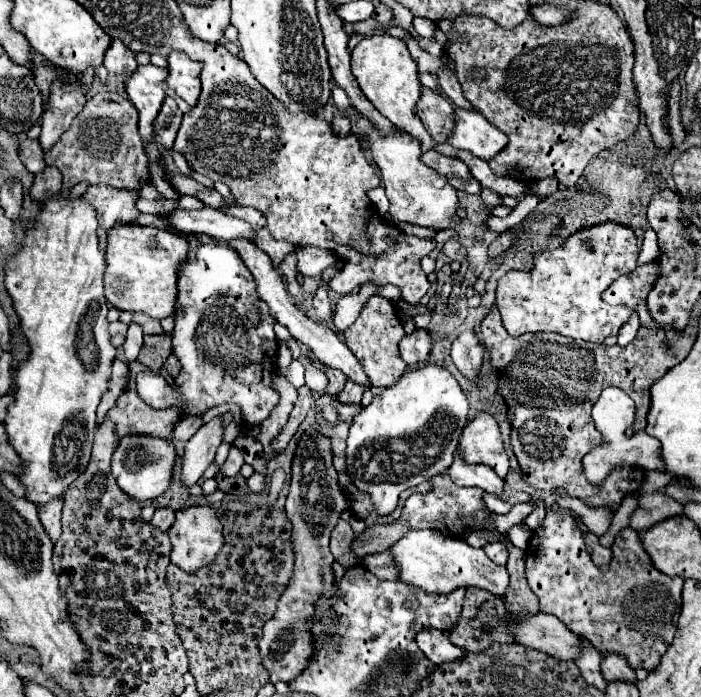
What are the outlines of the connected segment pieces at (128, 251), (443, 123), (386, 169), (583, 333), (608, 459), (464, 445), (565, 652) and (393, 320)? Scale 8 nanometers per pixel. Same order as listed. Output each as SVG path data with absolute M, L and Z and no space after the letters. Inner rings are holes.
M117 224L107 232L107 270L105 298L119 310L145 312L151 318L163 320L175 314L177 304L177 268L183 262L189 244L183 236L157 228Z
M423 88L423 94L417 102L417 114L435 140L435 144L445 144L449 132L453 132L453 106L439 92Z
M333 84L331 88L335 106L349 116L357 118L357 126L369 136L371 142L371 154L373 160L377 162L379 170L381 170L381 182L383 188L387 192L387 198L391 202L389 214L393 218L393 222L409 222L409 224L417 224L417 226L427 226L433 228L435 232L441 230L451 230L453 228L453 216L459 208L459 198L457 198L457 190L445 180L445 176L439 176L439 172L431 170L429 166L425 166L421 162L421 144L419 140L415 140L409 134L393 134L393 136L383 136L365 116L357 116L357 112L353 110L347 94L337 88Z
M615 222L585 228L565 240L555 252L535 256L531 272L509 272L497 286L497 308L505 330L513 336L525 332L557 332L601 344L607 336L617 336L619 328L633 314L627 306L611 306L601 300L603 290L619 276L637 268L637 238L631 228Z
M605 388L599 396L599 400L595 402L593 406L593 422L595 426L599 428L601 436L603 436L603 444L599 444L593 452L589 452L585 458L583 458L583 466L585 466L585 476L591 480L591 482L603 482L603 478L607 478L607 474L617 466L617 464L623 464L623 462L641 462L641 466L645 470L659 470L659 472L665 472L665 462L661 460L661 442L643 442L643 436L641 436L641 442L633 440L633 438L625 438L625 430L633 424L633 416L635 416L635 404L631 402L631 398L619 390L619 388Z
M477 414L463 430L459 442L459 454L467 464L485 464L495 470L497 476L505 478L509 470L509 458L503 448L501 432L491 414Z
M539 612L533 616L511 618L509 624L519 644L541 650L557 660L575 660L583 650L581 638L569 632L569 628L551 614Z
M371 296L371 300L365 302L363 306L363 314L359 314L355 324L343 332L345 344L357 356L357 360L361 362L361 366L365 368L369 376L371 386L375 388L391 386L407 370L407 364L401 360L399 348L397 348L403 336L405 336L405 330L395 314L395 306L387 298L381 298L381 296Z

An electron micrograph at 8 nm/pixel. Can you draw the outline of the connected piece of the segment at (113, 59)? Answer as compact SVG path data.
M111 40L111 46L105 52L105 68L113 74L131 76L137 68L135 54L129 48L125 48L125 44L121 44L119 40Z

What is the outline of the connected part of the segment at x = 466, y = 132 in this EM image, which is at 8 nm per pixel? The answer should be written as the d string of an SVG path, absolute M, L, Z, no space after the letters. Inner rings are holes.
M459 108L455 110L455 132L449 138L449 144L489 162L493 156L497 156L497 152L501 152L501 148L505 148L507 136L481 112Z

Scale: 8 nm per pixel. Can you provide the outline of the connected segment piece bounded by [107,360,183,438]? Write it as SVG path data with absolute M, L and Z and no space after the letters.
M137 360L133 362L133 372L129 372L129 382L123 394L117 398L117 406L113 406L107 414L117 424L117 436L123 438L127 434L151 434L159 438L173 438L173 428L177 420L181 420L181 406L171 406L165 410L157 410L147 406L135 392L135 374L141 370L149 370Z

